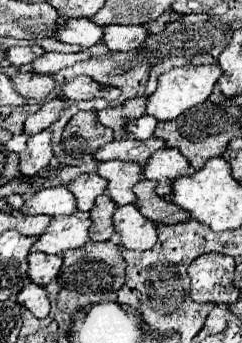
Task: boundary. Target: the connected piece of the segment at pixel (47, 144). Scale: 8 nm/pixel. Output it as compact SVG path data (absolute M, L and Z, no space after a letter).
M45 129L41 133L35 133L29 137L27 141L27 149L19 153L19 165L21 165L21 173L31 177L35 175L39 169L47 167L49 161L53 159L53 147L51 147L51 137L53 131Z

